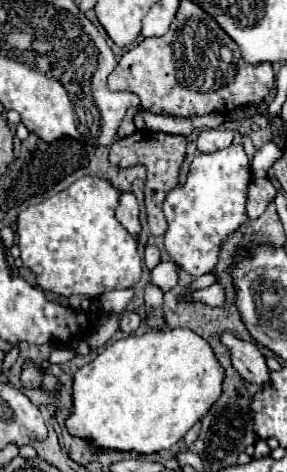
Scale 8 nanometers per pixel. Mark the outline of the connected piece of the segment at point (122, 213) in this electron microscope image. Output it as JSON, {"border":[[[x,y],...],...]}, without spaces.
{"border":[[[121,193],[119,207],[117,207],[117,219],[119,223],[131,233],[139,235],[141,233],[141,223],[139,223],[139,205],[133,193]]]}

